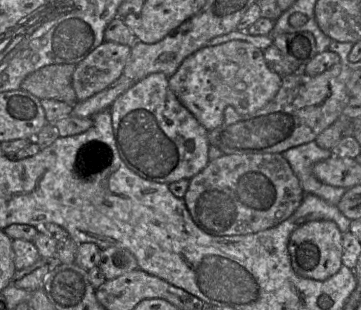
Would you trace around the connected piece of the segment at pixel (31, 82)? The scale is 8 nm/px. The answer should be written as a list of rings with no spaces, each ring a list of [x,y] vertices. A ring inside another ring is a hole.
[[[52,64],[29,74],[21,83],[20,89],[26,90],[39,99],[52,99],[70,106],[78,103],[72,86],[75,65]]]

